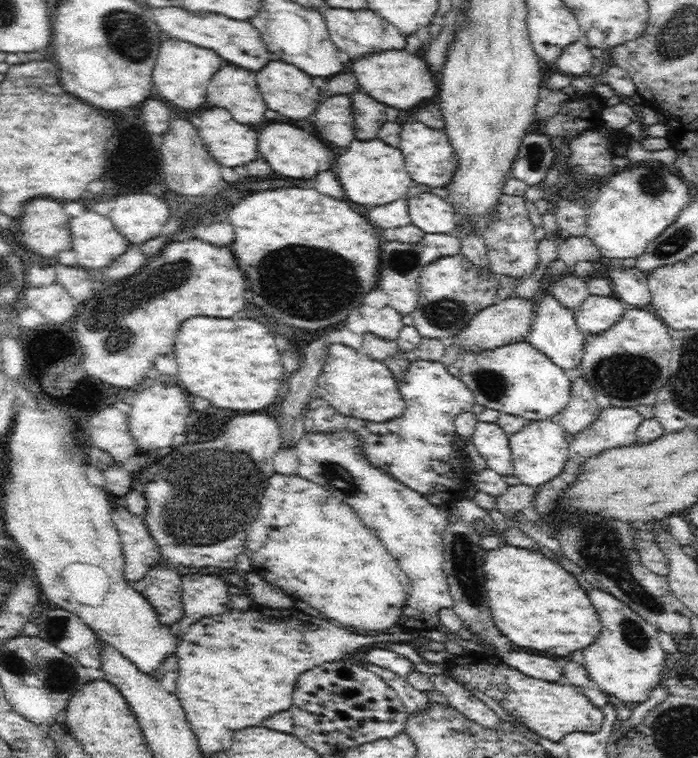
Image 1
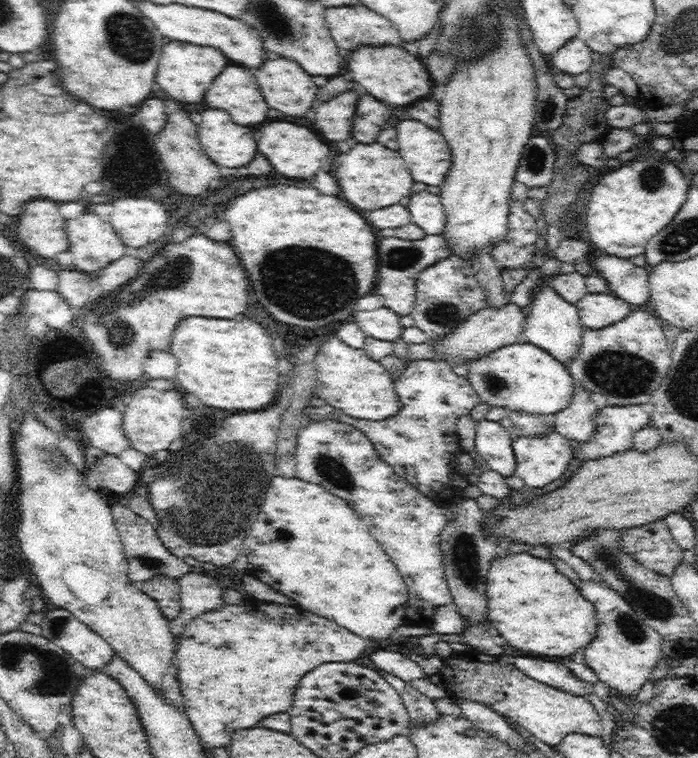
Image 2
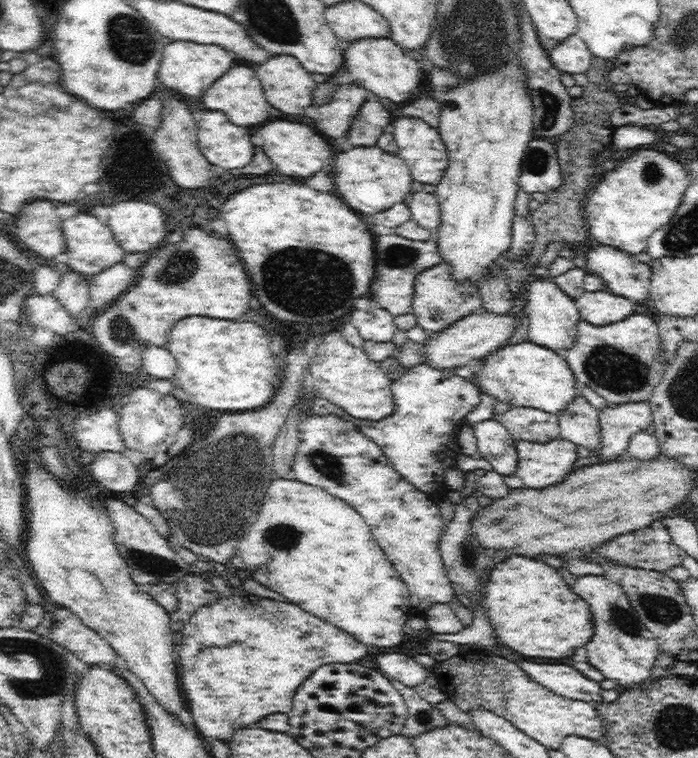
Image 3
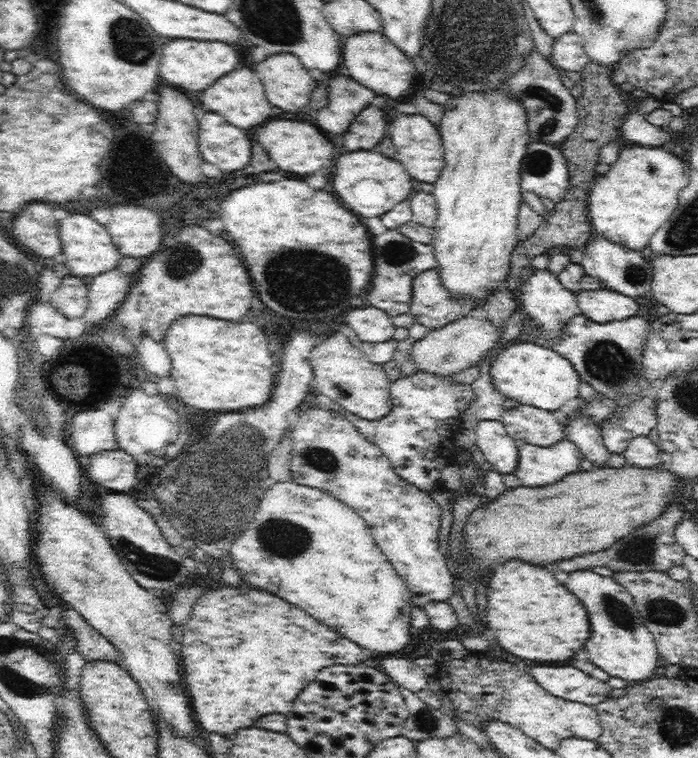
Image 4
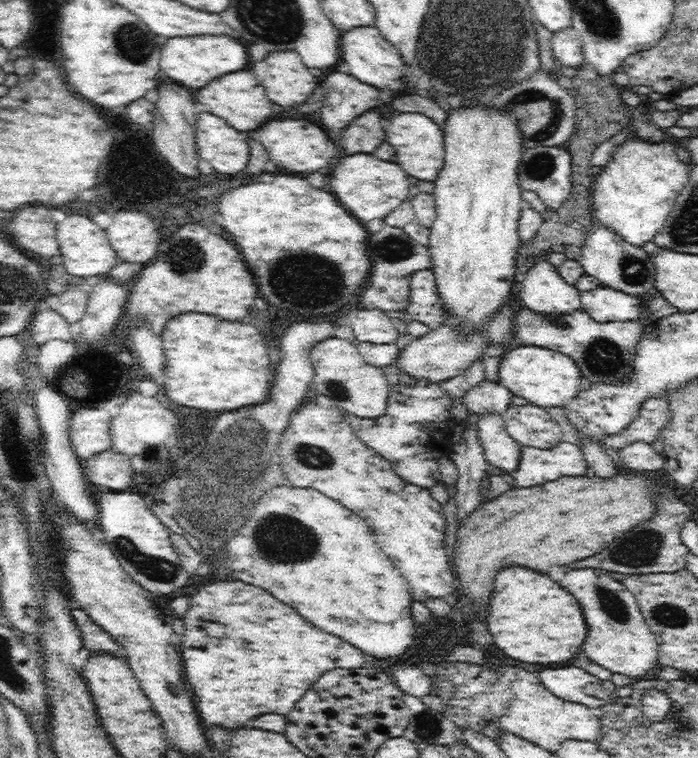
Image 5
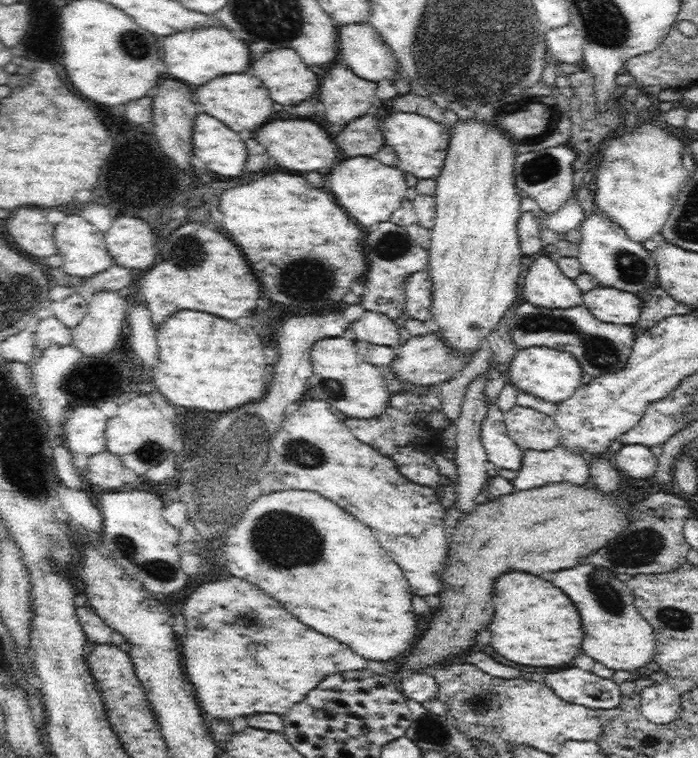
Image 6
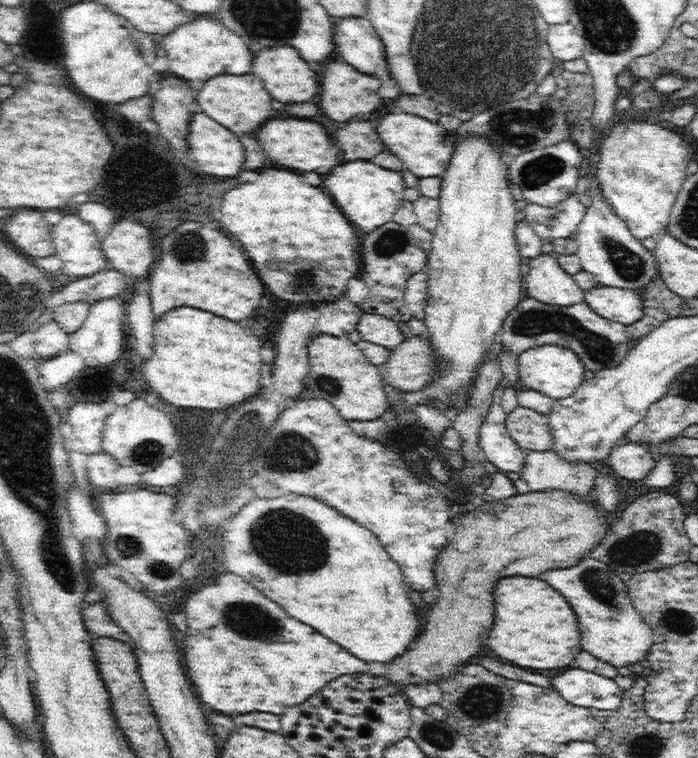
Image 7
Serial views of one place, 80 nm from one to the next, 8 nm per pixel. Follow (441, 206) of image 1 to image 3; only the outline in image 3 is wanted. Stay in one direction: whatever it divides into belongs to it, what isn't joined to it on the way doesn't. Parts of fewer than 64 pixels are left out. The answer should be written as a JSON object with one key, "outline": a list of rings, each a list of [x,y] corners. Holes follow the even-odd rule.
{"outline":[[[425,191],[415,192],[409,195],[407,205],[411,210],[411,220],[436,234],[440,224],[440,207],[436,195]]]}

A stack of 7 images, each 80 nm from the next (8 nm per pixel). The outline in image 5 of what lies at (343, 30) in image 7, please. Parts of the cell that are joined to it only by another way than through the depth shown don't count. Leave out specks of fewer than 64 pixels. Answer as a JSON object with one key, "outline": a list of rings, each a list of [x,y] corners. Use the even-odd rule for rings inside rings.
{"outline":[[[364,26],[351,28],[341,33],[341,56],[348,64],[350,74],[360,82],[378,88],[389,88],[392,92],[406,94],[409,91],[403,89],[405,84],[403,79],[408,75],[409,67],[404,63],[404,59],[393,44],[380,34],[374,26]]]}

